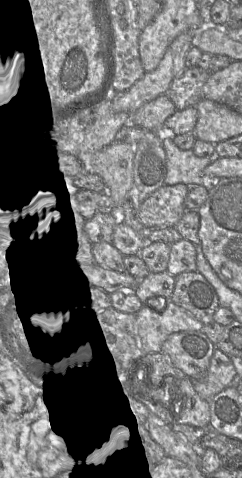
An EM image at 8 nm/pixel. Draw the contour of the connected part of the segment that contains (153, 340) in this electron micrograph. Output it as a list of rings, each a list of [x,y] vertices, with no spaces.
[[[172,299],[168,300],[167,306],[161,312],[143,305],[135,318],[143,353],[162,352],[162,345],[170,335],[182,331],[199,331],[204,326]]]

